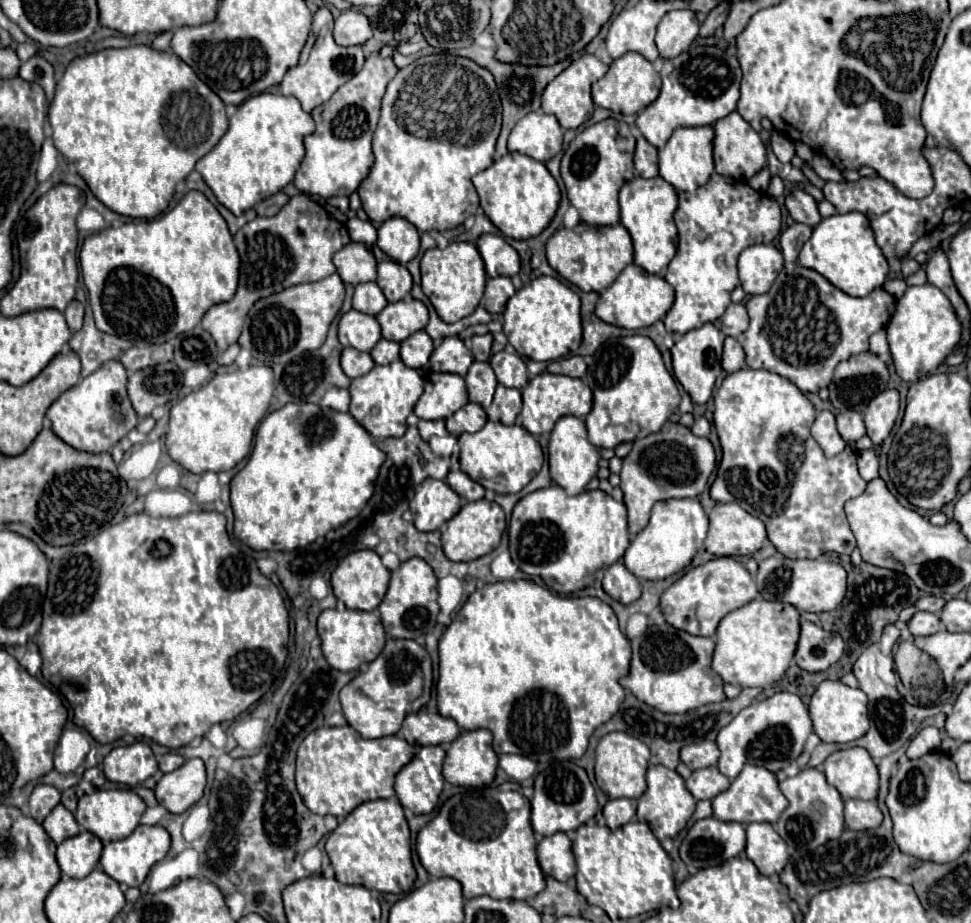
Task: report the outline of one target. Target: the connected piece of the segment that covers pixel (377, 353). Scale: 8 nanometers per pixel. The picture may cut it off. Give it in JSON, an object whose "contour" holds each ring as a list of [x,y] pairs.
{"contour":[[[380,338],[378,344],[372,348],[370,356],[376,364],[390,364],[394,360],[398,360],[400,352],[400,344],[398,342],[392,342],[392,340],[386,340],[386,338]]]}

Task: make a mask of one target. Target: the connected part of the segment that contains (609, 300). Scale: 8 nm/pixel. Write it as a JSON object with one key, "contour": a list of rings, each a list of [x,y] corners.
{"contour":[[[630,264],[622,270],[622,274],[616,278],[616,282],[600,294],[600,298],[596,302],[596,316],[602,322],[608,322],[612,326],[638,330],[638,328],[646,328],[646,326],[652,326],[654,322],[662,320],[666,316],[666,312],[670,310],[672,302],[674,302],[674,290],[662,276],[648,274],[648,272],[640,270],[636,264]]]}

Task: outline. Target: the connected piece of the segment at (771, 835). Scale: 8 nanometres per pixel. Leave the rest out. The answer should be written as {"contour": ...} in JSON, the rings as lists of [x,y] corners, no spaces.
{"contour":[[[752,822],[746,826],[748,844],[746,856],[756,864],[764,876],[778,874],[788,864],[786,842],[776,834],[768,822]]]}

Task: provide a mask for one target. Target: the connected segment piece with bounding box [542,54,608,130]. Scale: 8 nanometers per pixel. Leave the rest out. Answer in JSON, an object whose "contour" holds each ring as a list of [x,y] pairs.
{"contour":[[[592,54],[580,56],[546,86],[546,90],[542,94],[542,112],[556,116],[560,126],[566,130],[582,126],[584,122],[588,122],[592,118],[592,112],[594,112],[594,102],[590,98],[590,86],[592,86],[592,82],[600,80],[606,74],[606,70],[608,70],[608,66],[602,64],[596,56],[592,56]]]}

